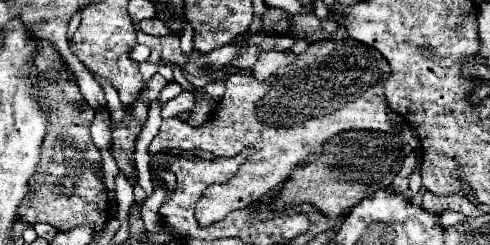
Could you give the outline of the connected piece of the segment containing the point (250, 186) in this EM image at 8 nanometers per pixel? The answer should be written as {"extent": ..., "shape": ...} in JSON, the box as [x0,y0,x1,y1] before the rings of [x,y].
{"extent":[150,38,394,226],"shape":[[[354,38],[344,40],[320,40],[312,42],[306,52],[300,54],[300,60],[296,64],[290,64],[286,68],[278,68],[270,80],[258,82],[250,76],[230,76],[226,82],[226,92],[222,96],[222,104],[214,110],[214,114],[208,118],[208,122],[202,128],[192,128],[188,122],[182,122],[180,118],[168,118],[162,122],[160,132],[150,144],[150,156],[156,156],[160,150],[212,150],[214,156],[236,156],[242,148],[250,146],[254,148],[254,154],[240,166],[234,178],[230,178],[226,184],[210,186],[202,194],[202,198],[196,204],[196,220],[200,226],[210,226],[218,220],[222,220],[228,212],[236,208],[244,208],[264,194],[278,190],[280,184],[284,184],[294,168],[302,166],[308,156],[318,154],[322,150],[322,144],[330,140],[330,136],[336,136],[344,130],[382,130],[390,132],[394,130],[392,116],[386,98],[384,98],[384,80],[390,76],[390,66],[386,64],[386,58],[376,48],[370,48],[368,44],[362,44]]]}

